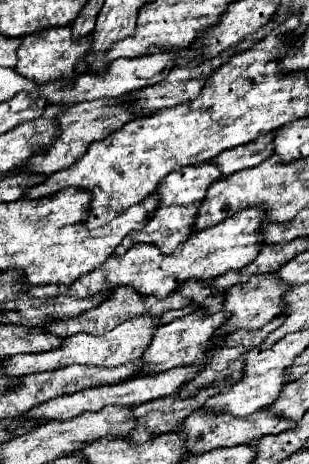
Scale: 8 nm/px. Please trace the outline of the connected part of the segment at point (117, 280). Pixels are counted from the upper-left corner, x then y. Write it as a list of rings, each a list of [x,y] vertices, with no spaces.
[[[249,208],[245,212],[237,212],[237,216],[225,218],[221,224],[215,224],[213,228],[193,232],[193,236],[189,236],[188,240],[169,256],[165,256],[153,244],[135,244],[123,254],[123,258],[107,258],[99,268],[83,274],[79,280],[67,286],[65,296],[87,298],[117,286],[131,286],[141,296],[155,296],[157,300],[163,300],[169,292],[173,292],[191,278],[207,282],[229,270],[239,270],[251,264],[257,252],[261,250],[261,224],[261,212],[257,212],[257,208]]]

